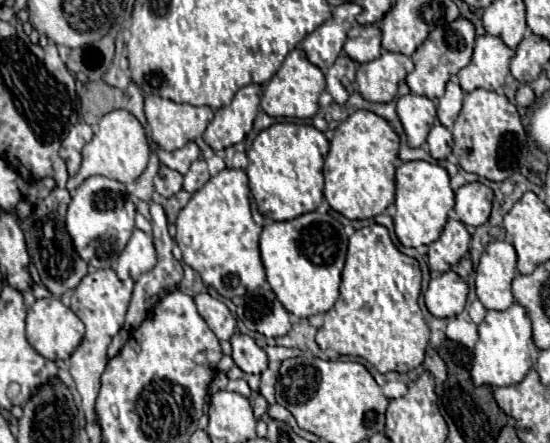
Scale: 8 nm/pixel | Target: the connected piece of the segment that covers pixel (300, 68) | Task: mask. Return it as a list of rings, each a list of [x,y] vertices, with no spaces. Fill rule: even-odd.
[[[294,48],[288,58],[282,62],[280,70],[266,84],[262,96],[262,108],[268,116],[286,116],[286,118],[312,118],[318,112],[318,96],[324,92],[324,74],[318,66],[314,66],[304,50]]]

